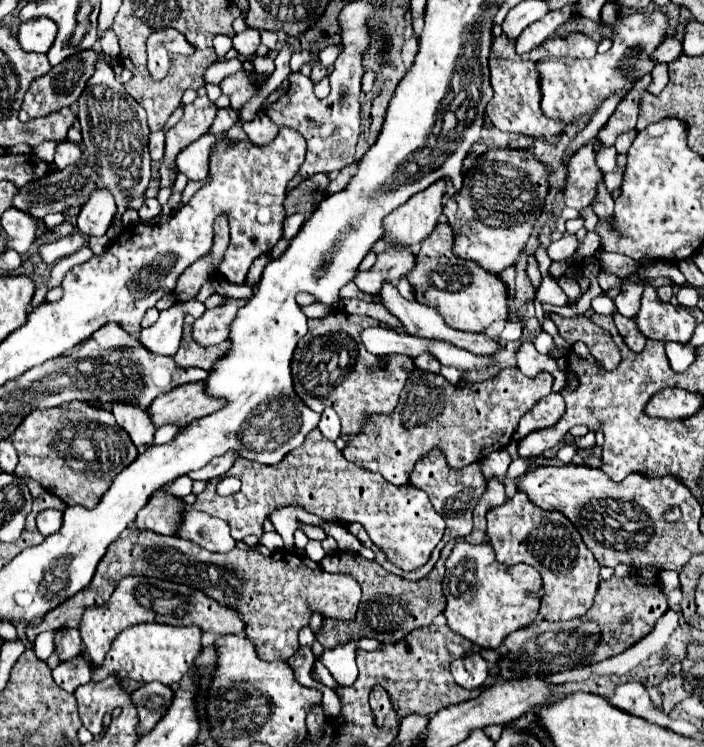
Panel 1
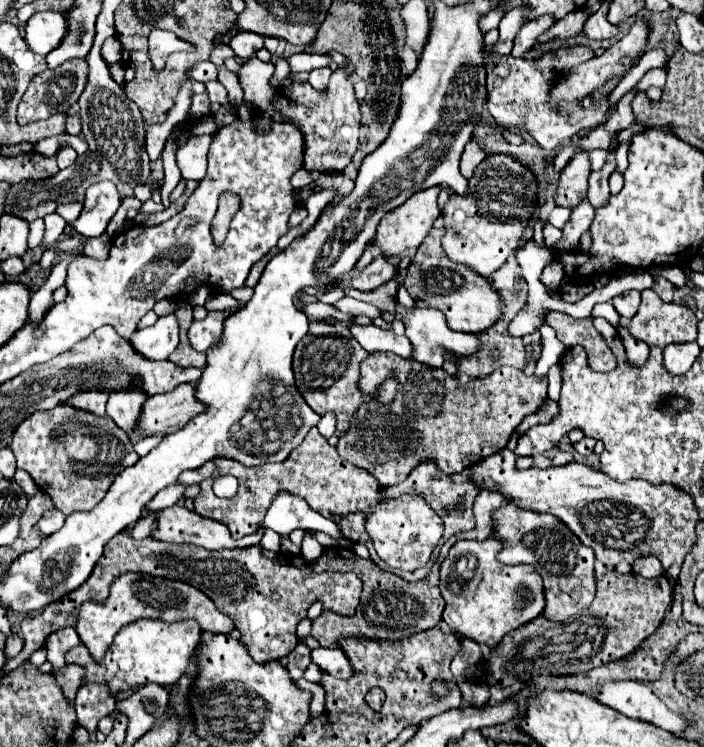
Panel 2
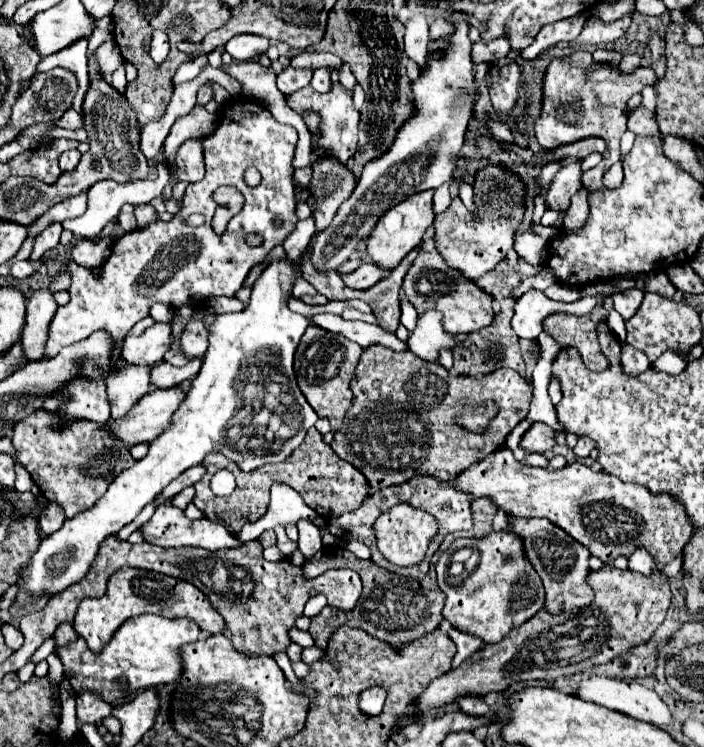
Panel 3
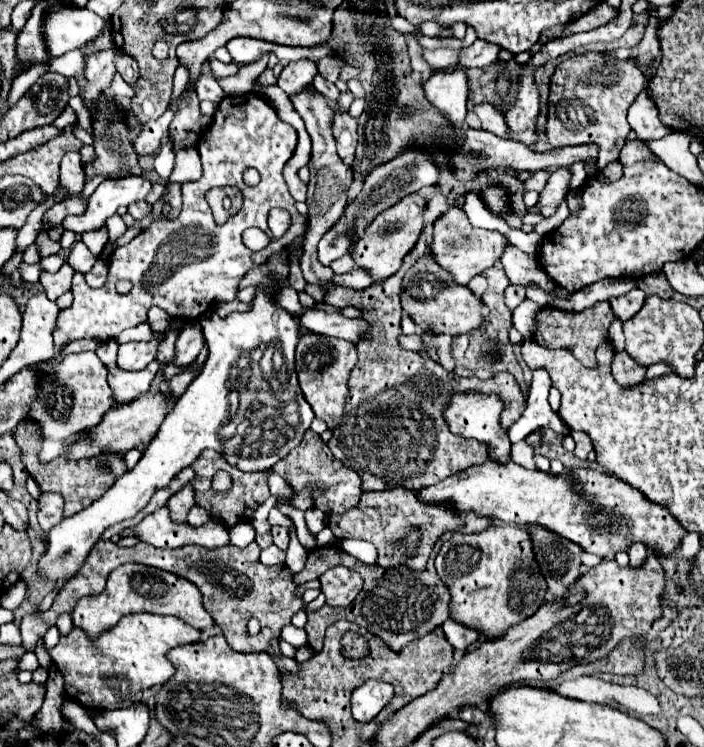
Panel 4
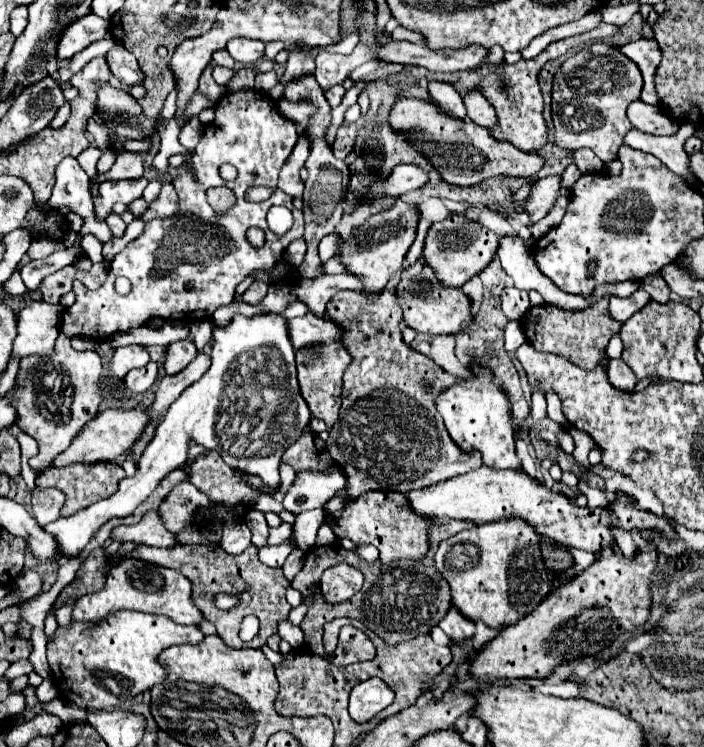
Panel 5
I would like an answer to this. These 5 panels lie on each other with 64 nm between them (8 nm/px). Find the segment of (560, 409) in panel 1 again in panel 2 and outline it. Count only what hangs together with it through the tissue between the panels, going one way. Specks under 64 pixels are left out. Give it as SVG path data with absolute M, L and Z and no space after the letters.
M546 398L546 400L542 402L540 410L528 414L528 416L520 422L520 426L518 426L518 434L522 436L522 434L526 434L532 426L538 426L538 424L550 424L550 422L556 418L556 414L558 414L558 402Z

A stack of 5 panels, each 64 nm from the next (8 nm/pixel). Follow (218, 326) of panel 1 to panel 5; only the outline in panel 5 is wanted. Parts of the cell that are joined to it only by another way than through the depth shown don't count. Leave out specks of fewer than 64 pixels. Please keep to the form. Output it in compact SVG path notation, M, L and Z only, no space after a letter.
M192 338L178 340L178 342L170 344L170 350L168 350L166 362L164 362L166 374L176 374L182 368L186 368L190 364L190 360L196 358L196 352L198 352L198 348L196 348Z

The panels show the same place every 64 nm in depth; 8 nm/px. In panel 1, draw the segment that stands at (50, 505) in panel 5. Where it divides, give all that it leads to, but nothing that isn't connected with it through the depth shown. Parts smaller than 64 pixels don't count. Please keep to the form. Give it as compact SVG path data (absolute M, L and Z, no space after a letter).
M44 510L36 516L36 524L38 524L38 530L42 536L48 536L48 534L54 534L60 530L60 524L62 524L62 512L58 510Z

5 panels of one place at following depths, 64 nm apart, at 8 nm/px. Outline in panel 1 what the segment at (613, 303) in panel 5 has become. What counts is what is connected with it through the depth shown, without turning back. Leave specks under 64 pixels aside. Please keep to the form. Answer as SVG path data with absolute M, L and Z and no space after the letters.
M624 282L620 294L614 298L616 310L626 316L626 318L634 318L638 308L640 308L640 296L642 296L642 282Z

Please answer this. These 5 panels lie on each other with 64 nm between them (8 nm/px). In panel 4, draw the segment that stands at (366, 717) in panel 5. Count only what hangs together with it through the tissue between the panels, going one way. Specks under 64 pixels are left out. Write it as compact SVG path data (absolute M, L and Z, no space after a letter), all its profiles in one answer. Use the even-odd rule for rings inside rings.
M368 680L352 694L352 714L358 722L369 722L390 702L392 686L378 680ZM372 690L378 692L372 696ZM384 692L384 694L382 694Z

